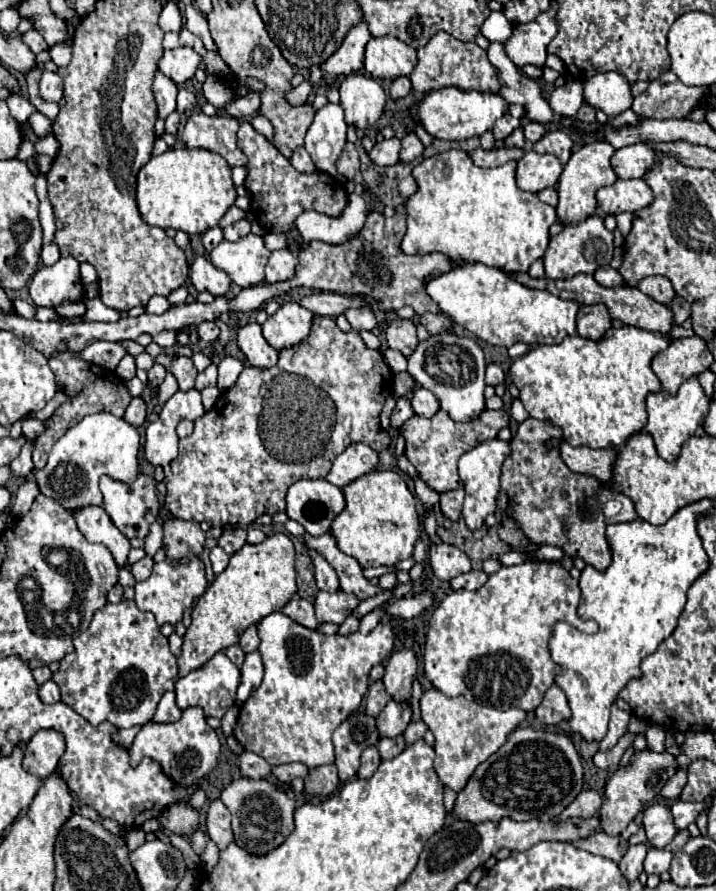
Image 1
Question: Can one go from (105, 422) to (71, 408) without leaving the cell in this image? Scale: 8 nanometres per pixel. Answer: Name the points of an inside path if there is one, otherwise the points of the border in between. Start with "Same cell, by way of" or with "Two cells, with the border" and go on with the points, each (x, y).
Two cells, with the border (35, 468), (40, 470), (46, 466), (52, 447), (64, 436), (64, 433), (70, 427), (79, 423), (86, 415), (107, 411), (116, 417), (123, 418)

